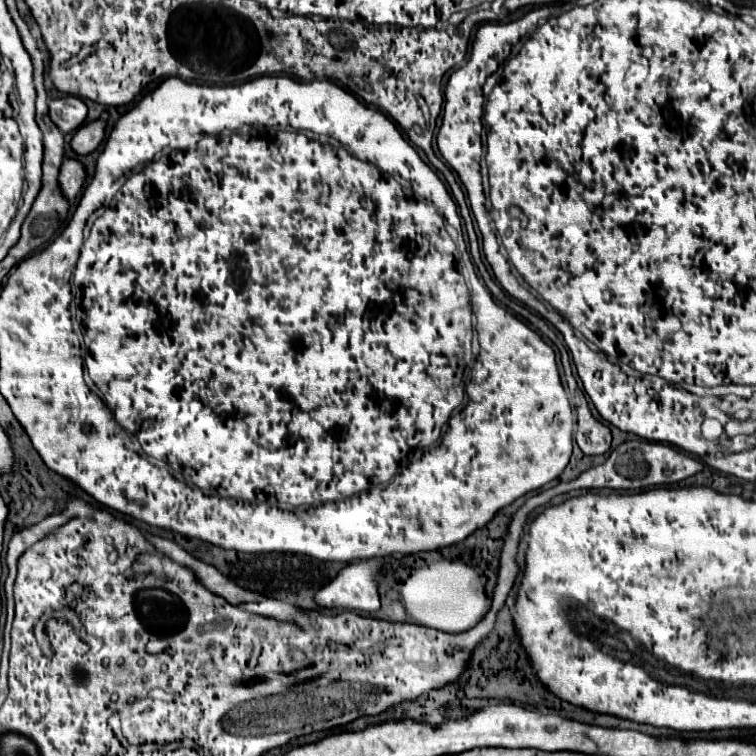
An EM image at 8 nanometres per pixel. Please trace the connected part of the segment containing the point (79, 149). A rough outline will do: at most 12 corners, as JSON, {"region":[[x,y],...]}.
{"region":[[105,119],[85,123],[71,139],[77,155],[87,155],[105,137]]}

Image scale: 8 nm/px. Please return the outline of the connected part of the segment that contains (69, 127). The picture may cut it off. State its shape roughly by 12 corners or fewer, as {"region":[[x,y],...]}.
{"region":[[73,95],[49,101],[49,119],[75,131],[87,105]]}

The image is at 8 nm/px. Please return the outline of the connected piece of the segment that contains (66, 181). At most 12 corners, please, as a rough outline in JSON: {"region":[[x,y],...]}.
{"region":[[63,161],[59,187],[73,201],[85,183],[83,165]]}

